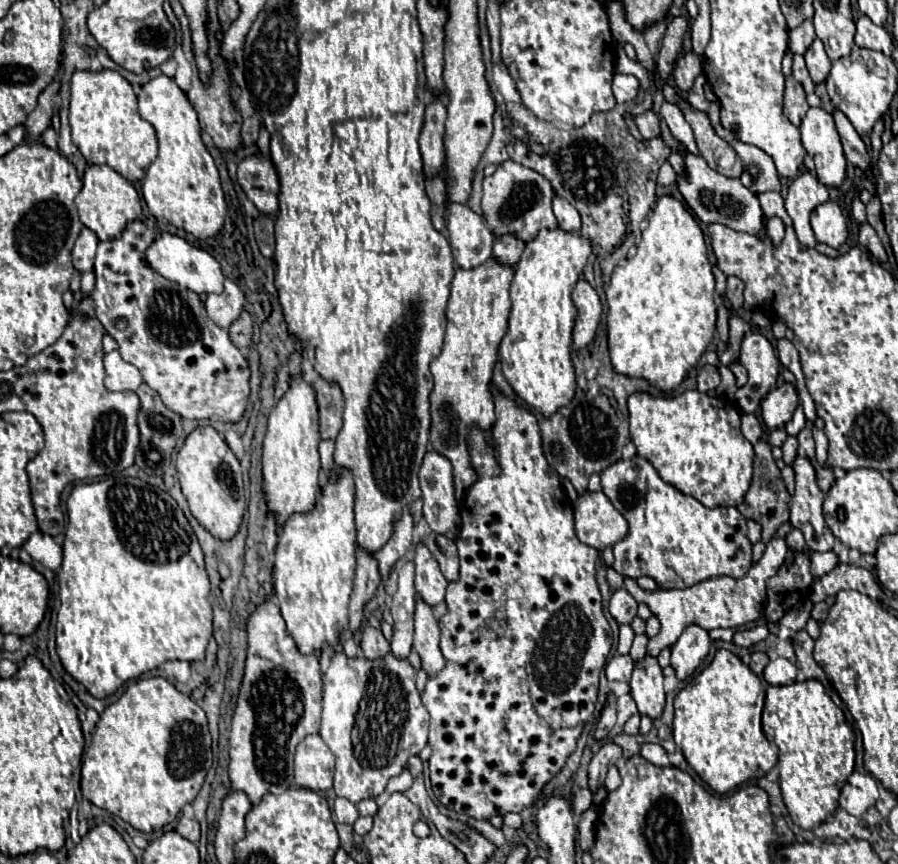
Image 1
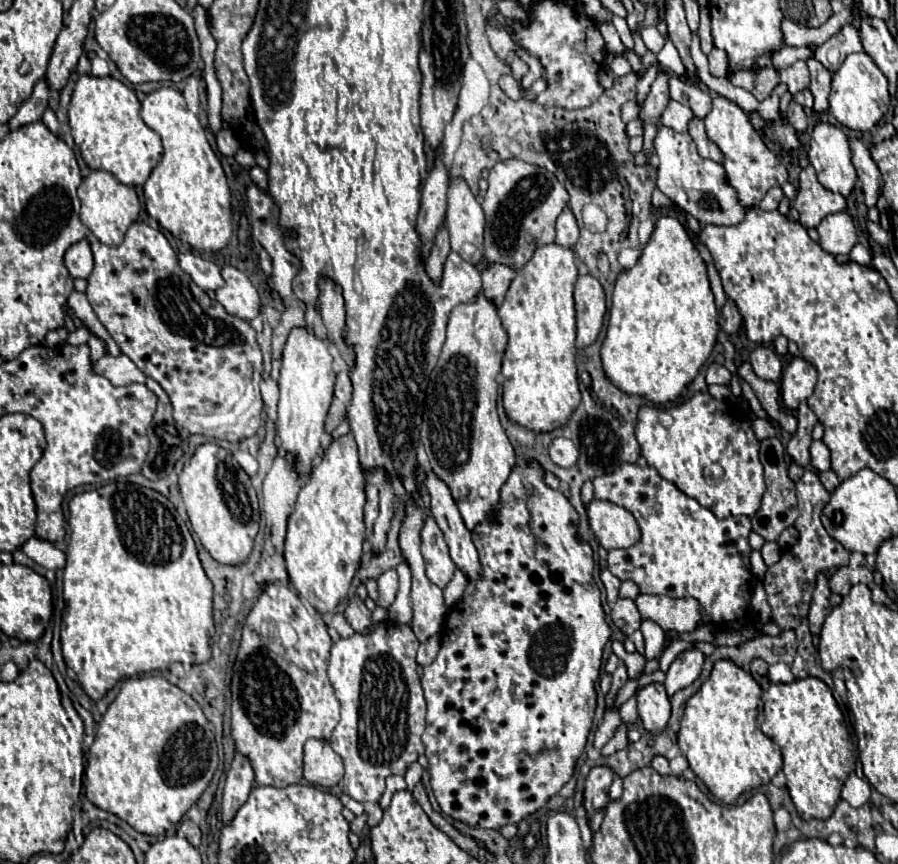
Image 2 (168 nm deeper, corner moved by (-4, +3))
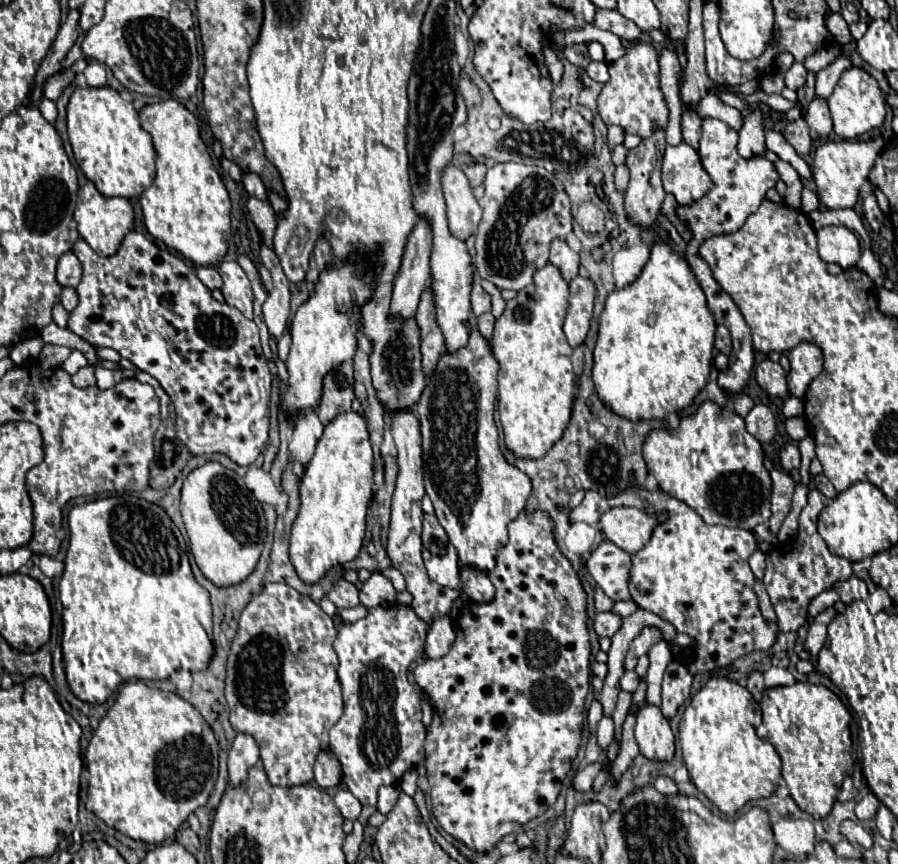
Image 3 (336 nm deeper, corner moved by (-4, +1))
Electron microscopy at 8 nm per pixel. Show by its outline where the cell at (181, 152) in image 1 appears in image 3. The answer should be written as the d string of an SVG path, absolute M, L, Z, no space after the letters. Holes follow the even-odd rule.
M168 99L144 105L140 123L152 135L158 167L152 185L140 197L148 233L196 265L220 263L230 237L230 197L200 137L196 117L182 103Z

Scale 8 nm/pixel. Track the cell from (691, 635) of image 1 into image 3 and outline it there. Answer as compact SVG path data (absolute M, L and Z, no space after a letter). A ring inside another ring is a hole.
M672 661L666 667L664 681L662 681L662 713L666 719L670 719L678 707L690 697L690 687L692 687L692 673L688 667L680 661Z

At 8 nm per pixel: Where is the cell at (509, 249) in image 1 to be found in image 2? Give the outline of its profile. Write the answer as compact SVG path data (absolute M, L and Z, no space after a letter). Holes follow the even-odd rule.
M484 265L484 273L482 273L484 295L486 295L486 299L494 307L500 307L500 303L504 301L504 295L508 291L514 275L516 275L516 271L512 271L510 267L504 267L504 265Z

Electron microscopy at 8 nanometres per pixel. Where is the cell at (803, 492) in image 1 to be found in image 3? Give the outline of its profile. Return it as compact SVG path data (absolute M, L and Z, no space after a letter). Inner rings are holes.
M808 489L808 503L798 517L800 521L798 535L796 535L798 543L792 545L790 553L771 550L766 555L764 587L778 615L780 631L798 631L798 627L808 619L810 601L824 589L830 589L832 581L840 581L852 575L852 563L844 557L832 555L824 539L816 531L816 519L826 505L828 505L828 499L818 489Z

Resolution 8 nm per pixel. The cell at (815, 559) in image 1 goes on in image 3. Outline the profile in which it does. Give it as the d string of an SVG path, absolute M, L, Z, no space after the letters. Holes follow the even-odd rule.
M832 607L824 609L822 613L818 613L812 621L810 621L810 629L808 629L808 637L806 637L806 649L812 653L812 663L816 665L816 657L818 651L822 649L822 645L826 643L826 627L828 623L834 619L836 611Z

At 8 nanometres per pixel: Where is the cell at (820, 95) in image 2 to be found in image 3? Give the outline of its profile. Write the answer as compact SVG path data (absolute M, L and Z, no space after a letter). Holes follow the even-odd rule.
M814 97L810 101L806 121L810 125L812 139L824 139L824 137L828 137L832 133L832 119L830 119L830 111L828 111L826 99Z

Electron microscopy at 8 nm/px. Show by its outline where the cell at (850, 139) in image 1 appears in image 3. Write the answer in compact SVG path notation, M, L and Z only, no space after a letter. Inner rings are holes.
M870 191L868 197L864 197L864 217L870 223L870 227L878 233L880 227L882 227L882 211L880 211L880 207L876 203L874 191Z

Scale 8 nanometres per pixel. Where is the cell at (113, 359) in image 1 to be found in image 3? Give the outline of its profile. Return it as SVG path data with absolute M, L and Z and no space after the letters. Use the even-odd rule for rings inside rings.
M92 365L82 367L76 375L72 375L72 383L74 383L76 387L94 387L94 385L96 385L94 367L92 367Z

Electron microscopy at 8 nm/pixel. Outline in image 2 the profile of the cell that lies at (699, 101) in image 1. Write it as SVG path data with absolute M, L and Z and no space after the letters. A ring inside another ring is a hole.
M716 47L710 51L710 55L707 56L709 71L716 77L727 77L730 74L730 66L728 57L724 51L718 51Z

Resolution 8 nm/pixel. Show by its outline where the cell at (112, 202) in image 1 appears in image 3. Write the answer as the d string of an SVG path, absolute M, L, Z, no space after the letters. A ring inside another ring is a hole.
M88 181L78 191L78 207L74 211L74 221L78 223L78 233L88 241L88 245L100 253L102 257L108 257L116 253L120 247L120 241L128 231L132 231L134 225L134 209L128 199L124 197L106 197L102 195L92 181Z

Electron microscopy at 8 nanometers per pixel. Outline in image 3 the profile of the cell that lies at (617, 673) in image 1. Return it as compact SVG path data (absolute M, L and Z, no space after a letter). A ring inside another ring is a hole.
M594 699L592 705L590 705L590 711L588 711L588 721L590 721L590 729L592 729L592 731L596 729L600 717L602 717L602 703L600 703L598 699Z

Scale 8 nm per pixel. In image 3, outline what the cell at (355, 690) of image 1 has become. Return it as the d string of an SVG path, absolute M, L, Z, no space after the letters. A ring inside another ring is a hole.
M408 605L372 607L368 617L358 619L352 625L340 625L334 641L334 651L340 659L338 681L344 695L344 715L330 729L330 751L342 765L342 783L354 793L362 805L376 805L376 795L382 785L394 785L408 769L414 769L424 759L424 737L420 697L406 677L412 661L424 655L424 639L428 625L416 617Z

